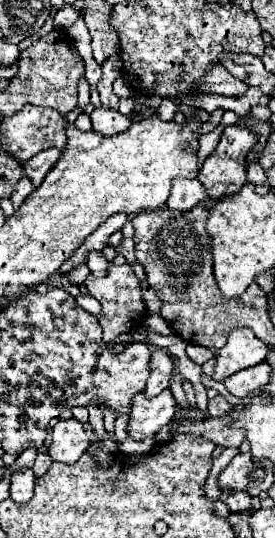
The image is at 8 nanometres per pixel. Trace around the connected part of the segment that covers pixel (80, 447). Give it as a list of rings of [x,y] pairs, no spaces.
[[[59,420],[51,432],[53,442],[49,446],[49,456],[57,462],[75,464],[83,452],[89,448],[89,438],[83,430],[83,424],[77,420]]]

